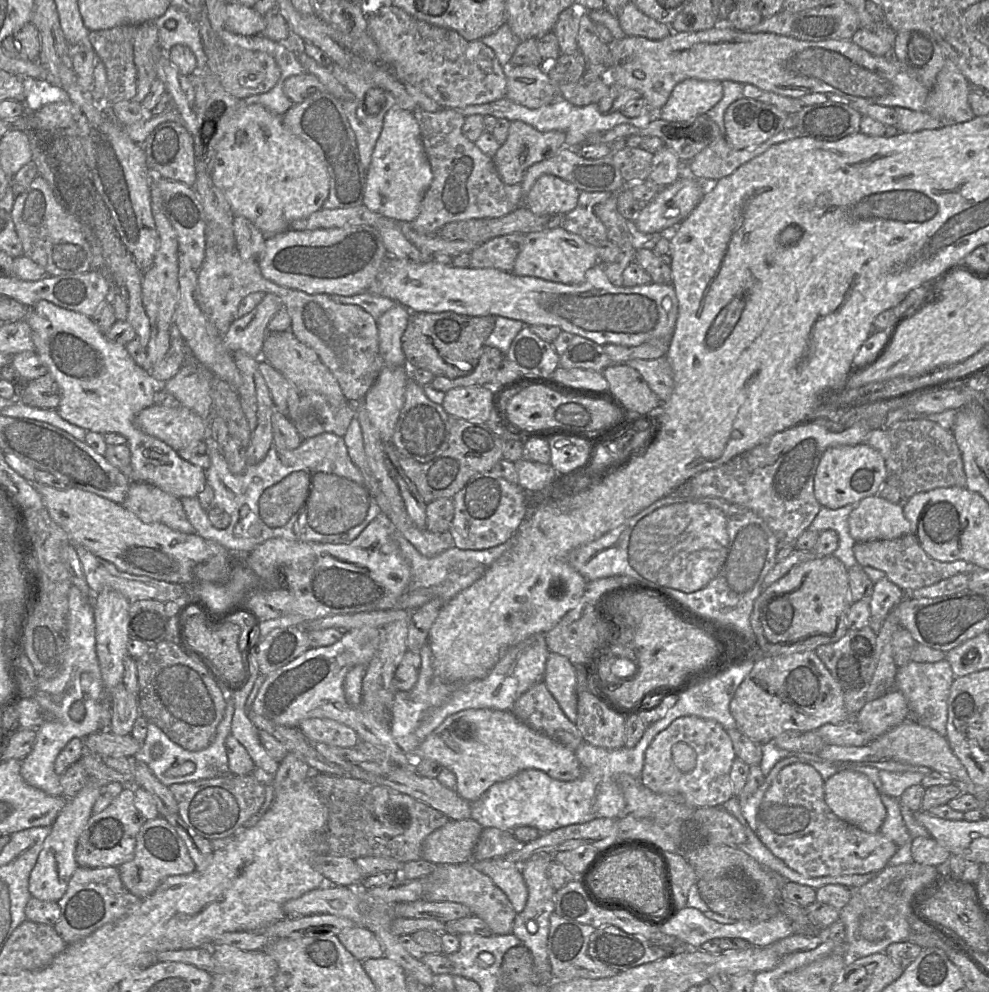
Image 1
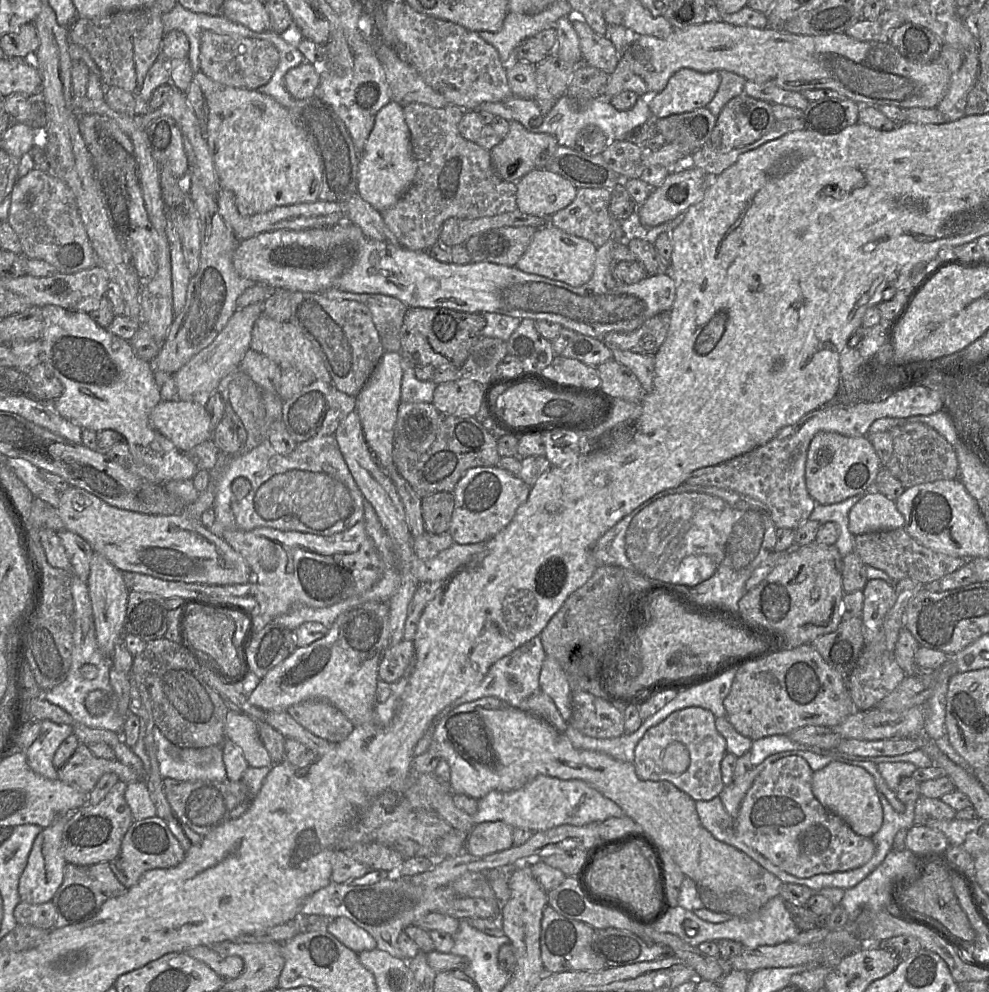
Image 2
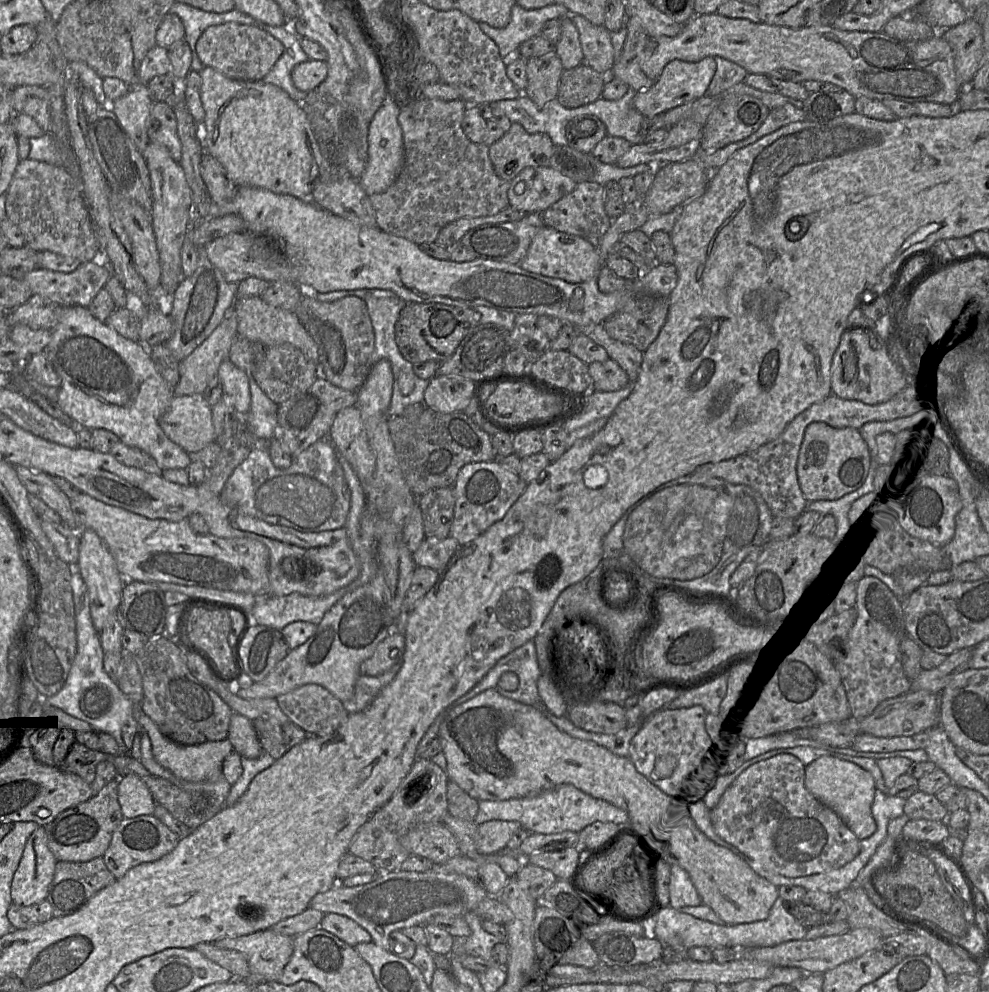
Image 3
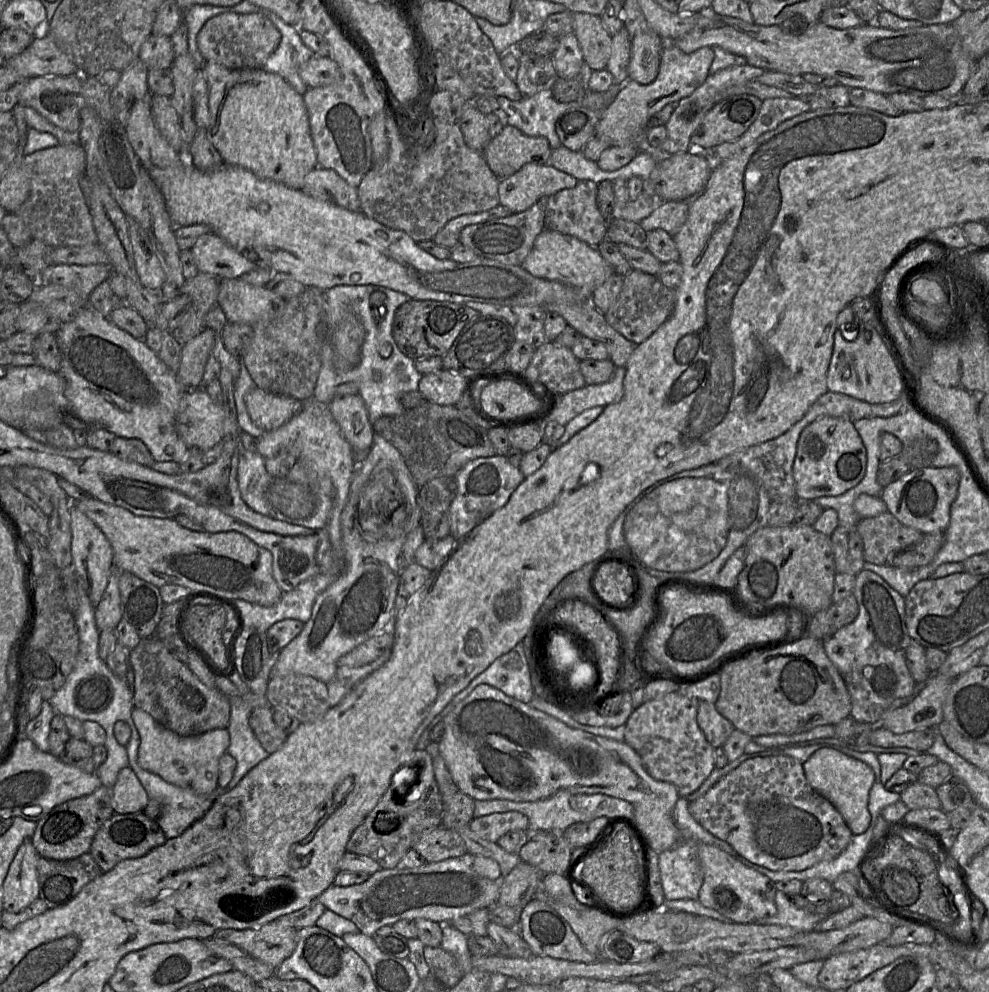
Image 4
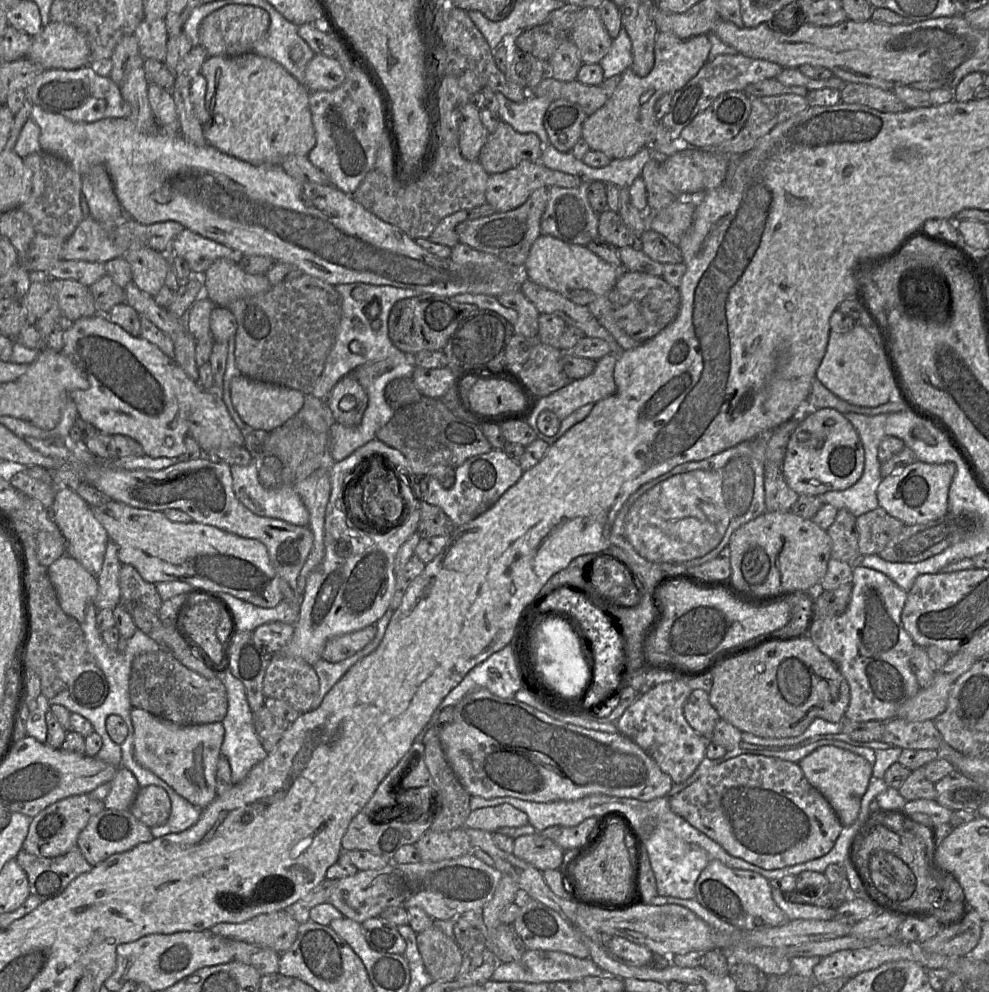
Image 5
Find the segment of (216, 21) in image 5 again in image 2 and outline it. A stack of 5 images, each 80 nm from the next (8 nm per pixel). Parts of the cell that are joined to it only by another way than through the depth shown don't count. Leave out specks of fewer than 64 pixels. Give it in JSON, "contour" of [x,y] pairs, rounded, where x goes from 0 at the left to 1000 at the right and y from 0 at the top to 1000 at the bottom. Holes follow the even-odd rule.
{"contour":[[[207,30],[202,38],[202,67],[212,80],[237,89],[261,91],[275,79],[282,65],[282,52],[270,40],[244,38]]]}

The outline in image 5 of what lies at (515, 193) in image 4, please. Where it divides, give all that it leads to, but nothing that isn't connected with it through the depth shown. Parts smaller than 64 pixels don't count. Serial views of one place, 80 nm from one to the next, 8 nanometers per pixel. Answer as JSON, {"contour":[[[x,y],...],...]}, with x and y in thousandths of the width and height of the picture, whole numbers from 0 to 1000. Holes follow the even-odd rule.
{"contour":[[[529,161],[521,169],[494,176],[491,186],[491,205],[495,206],[502,214],[513,214],[531,205],[544,190],[556,190],[558,188],[581,190],[589,183],[589,180],[585,177],[555,170],[546,163]]]}

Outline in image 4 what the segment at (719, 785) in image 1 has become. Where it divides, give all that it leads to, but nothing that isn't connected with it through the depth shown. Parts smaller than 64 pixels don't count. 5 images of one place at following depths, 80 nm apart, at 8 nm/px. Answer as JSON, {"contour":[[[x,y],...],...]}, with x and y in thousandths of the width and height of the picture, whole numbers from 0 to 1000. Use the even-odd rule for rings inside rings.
{"contour":[[[678,698],[649,709],[631,730],[631,748],[648,764],[661,785],[683,791],[687,802],[705,797],[723,774],[723,755],[705,729],[707,706]]]}

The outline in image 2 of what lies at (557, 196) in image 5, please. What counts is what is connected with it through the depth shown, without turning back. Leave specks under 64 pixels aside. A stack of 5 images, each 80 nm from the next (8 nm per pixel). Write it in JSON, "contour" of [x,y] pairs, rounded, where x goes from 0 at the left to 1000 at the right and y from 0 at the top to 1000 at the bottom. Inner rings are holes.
{"contour":[[[583,191],[581,201],[573,209],[556,218],[555,225],[574,236],[595,242],[606,250],[619,236],[619,220],[615,211],[617,200],[616,191]]]}

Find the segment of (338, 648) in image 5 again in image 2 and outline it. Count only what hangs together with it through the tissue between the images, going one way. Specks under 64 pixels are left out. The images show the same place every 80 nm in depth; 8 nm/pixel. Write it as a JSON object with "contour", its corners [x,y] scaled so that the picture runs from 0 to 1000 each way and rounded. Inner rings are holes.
{"contour":[[[407,644],[398,651],[393,651],[387,658],[382,679],[386,686],[397,689],[412,680],[420,661],[417,646]]]}

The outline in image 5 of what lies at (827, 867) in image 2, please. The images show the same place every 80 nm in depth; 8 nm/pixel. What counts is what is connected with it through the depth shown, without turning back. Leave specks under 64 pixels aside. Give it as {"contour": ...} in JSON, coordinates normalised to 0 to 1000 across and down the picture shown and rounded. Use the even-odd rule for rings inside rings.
{"contour":[[[750,760],[733,767],[731,764],[725,767],[716,765],[716,767],[712,768],[708,775],[704,776],[692,789],[693,793],[686,799],[674,801],[678,817],[693,826],[702,835],[726,850],[739,863],[753,867],[774,877],[785,877],[803,873],[835,862],[844,852],[853,834],[833,802],[817,789],[808,770],[793,767],[788,764]]]}

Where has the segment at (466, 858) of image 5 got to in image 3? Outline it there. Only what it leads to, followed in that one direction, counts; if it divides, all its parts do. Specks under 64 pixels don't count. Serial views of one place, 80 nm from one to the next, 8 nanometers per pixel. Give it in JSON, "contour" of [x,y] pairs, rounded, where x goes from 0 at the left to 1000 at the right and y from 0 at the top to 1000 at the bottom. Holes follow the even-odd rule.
{"contour":[[[439,873],[430,879],[407,877],[386,879],[379,887],[368,892],[351,894],[342,890],[332,898],[319,902],[312,914],[327,921],[340,920],[355,925],[374,941],[378,951],[393,959],[393,943],[397,939],[405,939],[420,932],[430,932],[441,922],[469,923],[491,903],[493,903],[491,896],[482,887],[470,882],[451,879]]]}

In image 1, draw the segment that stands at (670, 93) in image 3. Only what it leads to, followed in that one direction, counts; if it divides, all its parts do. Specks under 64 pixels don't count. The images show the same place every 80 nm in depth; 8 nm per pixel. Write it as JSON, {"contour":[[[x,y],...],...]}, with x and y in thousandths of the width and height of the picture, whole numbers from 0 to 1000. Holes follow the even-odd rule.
{"contour":[[[694,80],[679,91],[674,103],[666,111],[665,119],[690,123],[715,115],[731,98],[730,84]]]}

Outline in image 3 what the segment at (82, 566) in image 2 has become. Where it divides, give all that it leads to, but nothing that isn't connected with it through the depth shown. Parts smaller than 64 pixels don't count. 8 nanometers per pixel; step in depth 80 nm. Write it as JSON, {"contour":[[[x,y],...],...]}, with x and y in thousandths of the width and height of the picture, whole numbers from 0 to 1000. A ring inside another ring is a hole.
{"contour":[[[41,524],[41,531],[55,550],[58,563],[77,572],[80,563],[81,535],[74,535],[63,527]]]}

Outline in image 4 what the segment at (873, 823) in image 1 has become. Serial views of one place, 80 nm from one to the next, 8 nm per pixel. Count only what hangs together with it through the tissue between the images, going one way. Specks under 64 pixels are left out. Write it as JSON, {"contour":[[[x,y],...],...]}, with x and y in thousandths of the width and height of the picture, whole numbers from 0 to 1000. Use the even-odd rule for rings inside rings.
{"contour":[[[839,753],[827,755],[812,771],[819,793],[836,805],[849,820],[860,840],[875,840],[881,832],[878,804],[885,788],[883,776],[874,768]]]}

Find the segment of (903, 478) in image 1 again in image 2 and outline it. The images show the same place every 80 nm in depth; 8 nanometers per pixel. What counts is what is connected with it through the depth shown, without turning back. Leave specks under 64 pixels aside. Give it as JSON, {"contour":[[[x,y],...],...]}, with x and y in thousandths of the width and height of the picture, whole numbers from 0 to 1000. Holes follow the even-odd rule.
{"contour":[[[924,425],[906,429],[899,435],[902,441],[903,458],[895,471],[915,493],[947,484],[970,482],[970,469],[965,451],[943,431]]]}

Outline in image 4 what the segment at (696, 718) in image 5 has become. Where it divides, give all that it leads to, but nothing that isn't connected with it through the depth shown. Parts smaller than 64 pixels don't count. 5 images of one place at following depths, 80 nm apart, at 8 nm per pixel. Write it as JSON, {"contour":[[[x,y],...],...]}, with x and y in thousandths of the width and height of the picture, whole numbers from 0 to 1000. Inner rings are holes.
{"contour":[[[712,706],[706,708],[705,729],[722,755],[730,754],[743,736],[741,730],[728,721],[721,710]]]}

